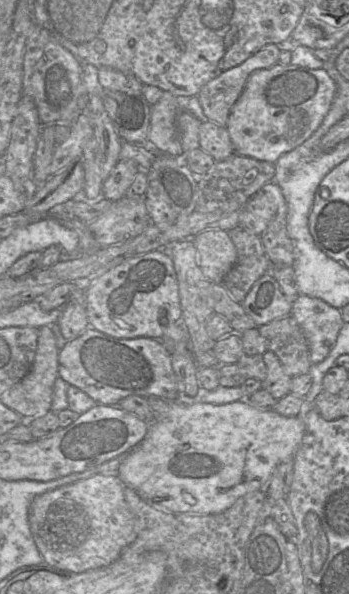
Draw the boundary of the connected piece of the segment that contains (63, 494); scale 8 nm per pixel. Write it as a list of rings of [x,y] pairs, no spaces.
[[[95,474],[87,479],[80,480],[69,485],[61,486],[59,488],[37,495],[29,506],[28,520],[34,542],[44,562],[50,566],[73,573],[83,573],[88,570],[99,569],[115,562],[120,557],[122,550],[129,544],[131,544],[135,539],[134,515],[125,500],[124,489],[125,485],[123,484],[119,476]]]

